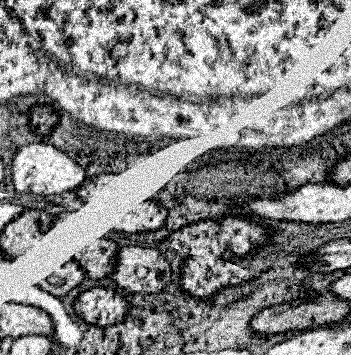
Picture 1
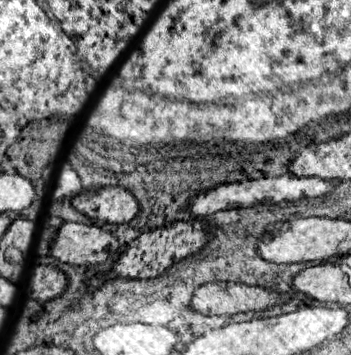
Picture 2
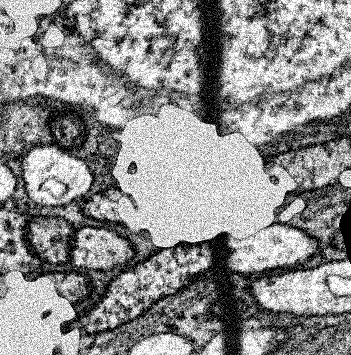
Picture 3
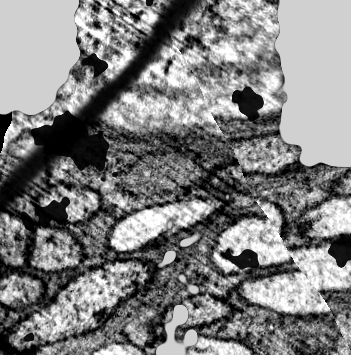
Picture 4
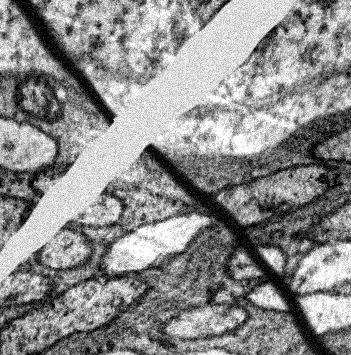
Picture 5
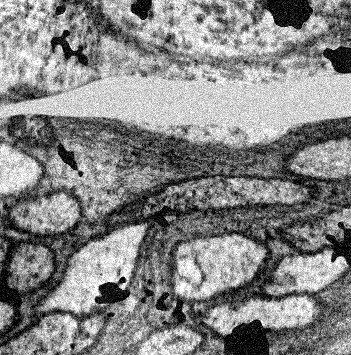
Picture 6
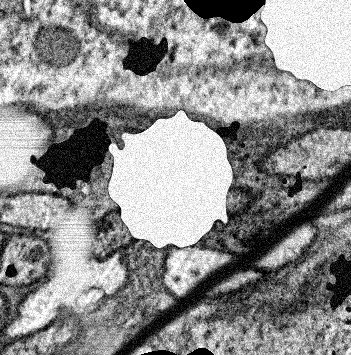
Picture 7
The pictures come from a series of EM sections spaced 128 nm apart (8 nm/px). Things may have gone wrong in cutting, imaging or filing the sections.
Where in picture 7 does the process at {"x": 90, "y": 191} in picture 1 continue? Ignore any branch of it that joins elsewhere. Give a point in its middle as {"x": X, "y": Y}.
{"x": 26, "y": 211}

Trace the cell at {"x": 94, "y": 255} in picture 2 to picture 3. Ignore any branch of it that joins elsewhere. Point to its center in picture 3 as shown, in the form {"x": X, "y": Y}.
{"x": 97, "y": 249}

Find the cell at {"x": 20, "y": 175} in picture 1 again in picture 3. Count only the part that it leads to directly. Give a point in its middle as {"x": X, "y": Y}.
{"x": 41, "y": 163}

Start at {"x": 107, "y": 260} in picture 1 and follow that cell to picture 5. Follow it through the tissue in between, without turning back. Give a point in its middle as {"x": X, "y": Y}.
{"x": 3, "y": 216}

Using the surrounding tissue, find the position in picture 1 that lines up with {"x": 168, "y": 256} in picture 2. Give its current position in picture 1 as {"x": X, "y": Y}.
{"x": 211, "y": 282}

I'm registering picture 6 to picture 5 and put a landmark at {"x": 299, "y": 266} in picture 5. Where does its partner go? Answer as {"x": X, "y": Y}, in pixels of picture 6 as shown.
{"x": 300, "y": 263}

